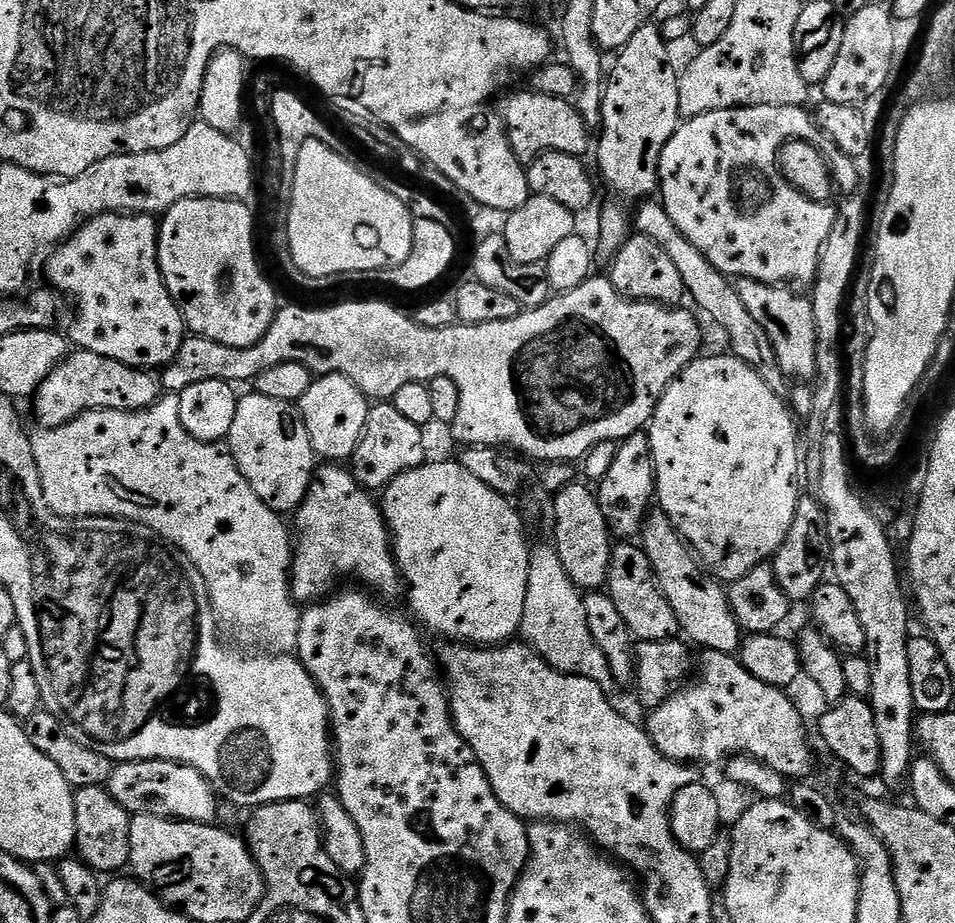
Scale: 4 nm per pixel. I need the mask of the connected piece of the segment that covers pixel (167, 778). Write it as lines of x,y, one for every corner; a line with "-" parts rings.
125,760
112,769
107,790
129,814
149,812
168,820
188,820
192,824
216,824
221,797
197,768
174,760

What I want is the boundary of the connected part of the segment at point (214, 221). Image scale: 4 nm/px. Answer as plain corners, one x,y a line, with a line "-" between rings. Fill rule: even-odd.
191,196
170,206
158,224
160,273
170,298
184,315
187,331
239,348
257,344
278,311
276,292
256,261
252,212
246,205
238,200

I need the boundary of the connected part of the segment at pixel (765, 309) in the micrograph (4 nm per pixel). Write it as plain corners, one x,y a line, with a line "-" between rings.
740,280
738,291
742,306
750,310
751,316
770,338
785,375
800,382
811,381
816,374
814,310
811,299
807,295
799,296
796,293
799,291
791,287
763,284
757,280

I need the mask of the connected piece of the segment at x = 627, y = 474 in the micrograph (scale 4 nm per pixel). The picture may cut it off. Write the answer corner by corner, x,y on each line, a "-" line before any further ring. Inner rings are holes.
635,432
630,438
619,441
610,472
598,481
598,495
602,514
617,537
636,538
641,535
644,519
648,517
656,495
656,467
652,461
652,447
644,432

